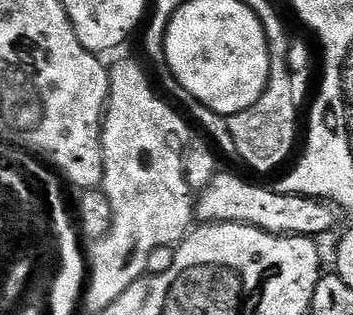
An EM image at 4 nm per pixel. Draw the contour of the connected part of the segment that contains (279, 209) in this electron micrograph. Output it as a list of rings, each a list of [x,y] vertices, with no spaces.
[[[217,173],[204,191],[198,192],[195,214],[200,224],[244,223],[259,227],[274,235],[306,235],[320,237],[335,227],[337,211],[326,199],[311,199],[307,195],[283,195],[277,189],[258,187],[239,175]]]

